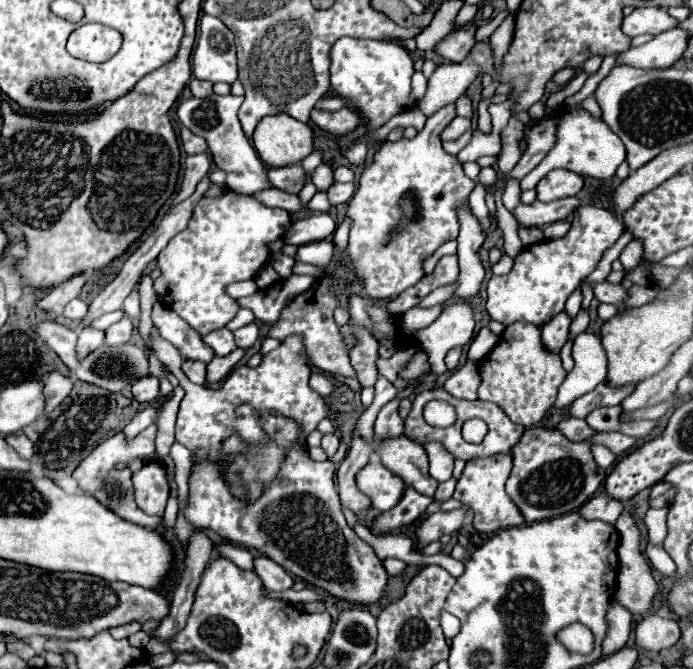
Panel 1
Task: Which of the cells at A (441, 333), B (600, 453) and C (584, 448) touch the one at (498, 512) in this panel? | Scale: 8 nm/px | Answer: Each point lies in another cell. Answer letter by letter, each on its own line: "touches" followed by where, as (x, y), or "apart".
A: apart
B: apart
C: touches (507, 493)

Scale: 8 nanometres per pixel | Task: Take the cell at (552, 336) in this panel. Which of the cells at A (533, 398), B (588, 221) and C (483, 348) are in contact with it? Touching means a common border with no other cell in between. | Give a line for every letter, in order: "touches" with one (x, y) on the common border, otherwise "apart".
A: touches (543, 343)
B: touches (552, 317)
C: apart

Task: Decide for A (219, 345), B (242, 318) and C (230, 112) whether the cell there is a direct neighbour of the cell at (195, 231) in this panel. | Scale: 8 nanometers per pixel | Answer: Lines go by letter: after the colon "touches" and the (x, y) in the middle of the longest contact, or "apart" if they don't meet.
A: touches (214, 330)
B: touches (231, 318)
C: touches (238, 193)

